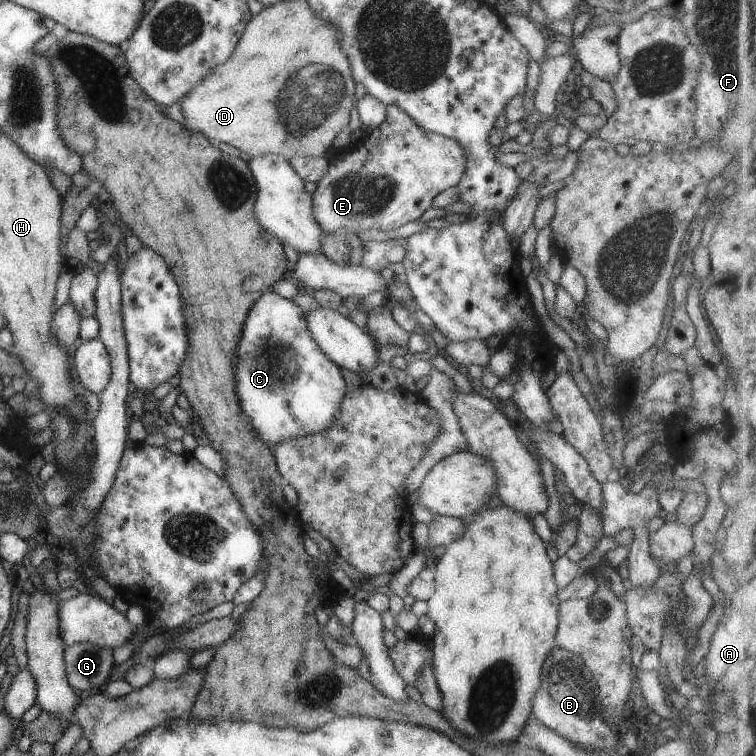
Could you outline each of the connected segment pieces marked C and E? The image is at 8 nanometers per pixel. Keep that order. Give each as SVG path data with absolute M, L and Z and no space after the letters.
M265 290L259 298L256 298L255 302L249 307L244 321L242 322L242 329L234 350L236 351L234 391L240 402L241 410L246 414L250 425L253 426L253 430L259 434L259 438L261 438L265 444L277 444L277 442L283 442L283 440L290 438L314 435L315 433L327 430L330 427L330 424L336 419L336 416L340 411L342 396L346 393L345 382L341 377L341 370L333 361L330 361L325 354L321 352L321 349L317 346L317 343L313 340L311 333L308 331L303 310L301 310L297 304L293 303L291 299L284 299L282 296L279 296L271 290Z
M390 104L386 106L385 118L371 133L362 134L348 148L335 152L327 164L311 195L314 221L325 234L346 229L358 233L371 228L395 230L407 221L418 219L437 194L458 184L466 167L466 156L457 140L423 130L403 109Z

